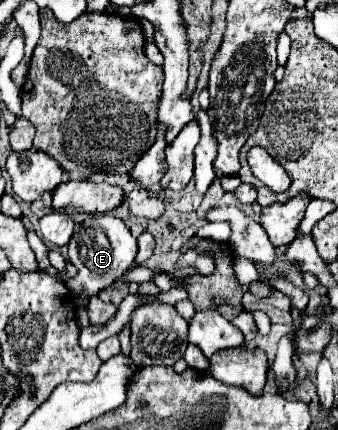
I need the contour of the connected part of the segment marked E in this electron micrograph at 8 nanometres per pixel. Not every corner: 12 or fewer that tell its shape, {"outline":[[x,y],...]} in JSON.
{"outline":[[95,214],[67,246],[75,296],[97,296],[133,266],[135,236]]}

